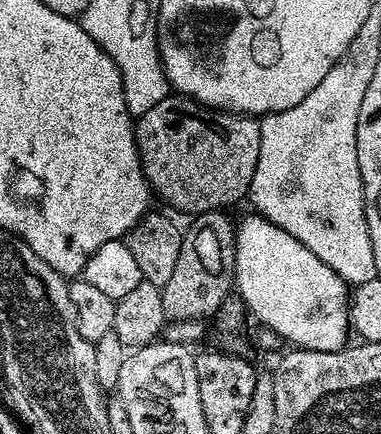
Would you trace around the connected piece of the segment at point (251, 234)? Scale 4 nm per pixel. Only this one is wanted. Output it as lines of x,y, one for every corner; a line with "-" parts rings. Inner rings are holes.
248,215
236,222
235,247
233,248
233,279
235,293
244,301
245,308
262,322
264,328
277,334
282,342
290,341
290,346
298,349
314,349
315,351
335,351
346,348
351,337
349,323
349,303
351,300
347,282
343,280
327,263
314,255
299,239
295,239
287,231
271,224
266,217

